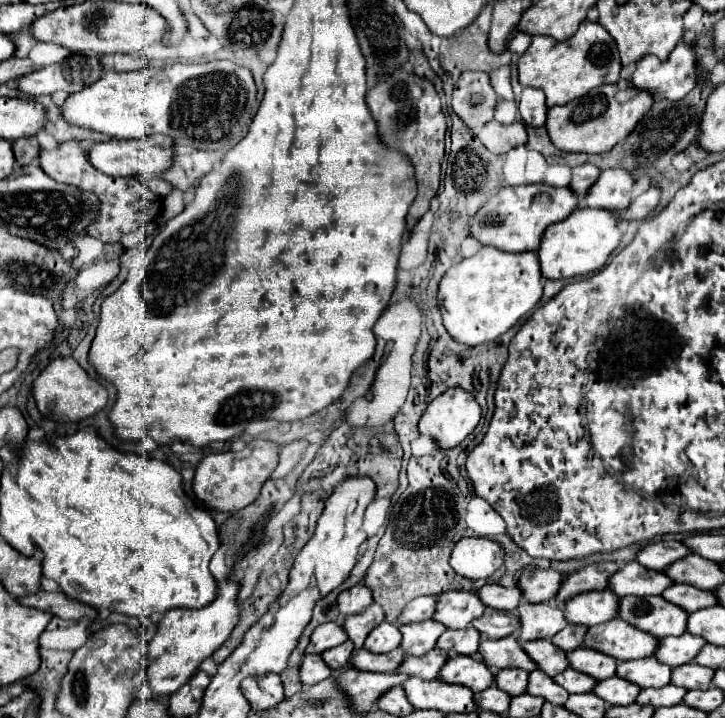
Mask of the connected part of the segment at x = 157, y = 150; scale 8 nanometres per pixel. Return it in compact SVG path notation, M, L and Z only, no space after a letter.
M151 135L145 139L131 139L131 141L123 141L123 139L111 139L111 141L101 141L101 143L93 143L87 149L87 159L89 163L99 169L105 175L111 177L149 177L149 175L157 175L165 169L171 167L171 157L173 157L173 141L169 137L163 135Z

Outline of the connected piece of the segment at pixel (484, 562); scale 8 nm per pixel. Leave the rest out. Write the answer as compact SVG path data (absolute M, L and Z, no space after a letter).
M467 537L455 545L451 567L467 579L489 579L505 567L505 551L487 537Z

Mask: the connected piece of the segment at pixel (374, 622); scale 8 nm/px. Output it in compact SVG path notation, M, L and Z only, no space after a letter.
M377 603L369 605L363 613L357 613L357 615L351 615L351 617L345 617L343 619L343 627L349 635L349 639L355 643L355 649L359 651L367 639L367 635L385 621L385 613L383 613L383 607L379 607Z

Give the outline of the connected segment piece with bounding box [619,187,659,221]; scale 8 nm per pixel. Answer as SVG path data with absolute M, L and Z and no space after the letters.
M651 187L647 193L643 193L637 199L633 199L629 203L629 207L619 213L619 219L621 221L641 221L655 209L657 203L659 203L659 189Z

